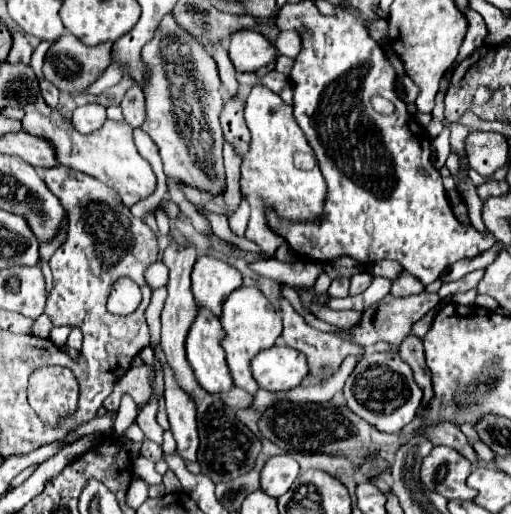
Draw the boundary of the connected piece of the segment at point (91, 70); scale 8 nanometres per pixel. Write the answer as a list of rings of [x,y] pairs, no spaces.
[[[63,34],[57,42],[53,42],[53,46],[49,48],[49,52],[45,56],[43,76],[49,82],[53,82],[61,92],[67,92],[67,94],[81,92],[87,86],[91,86],[105,72],[105,68],[111,64],[109,54],[111,54],[111,42],[103,42],[97,46],[85,46],[73,34]]]

